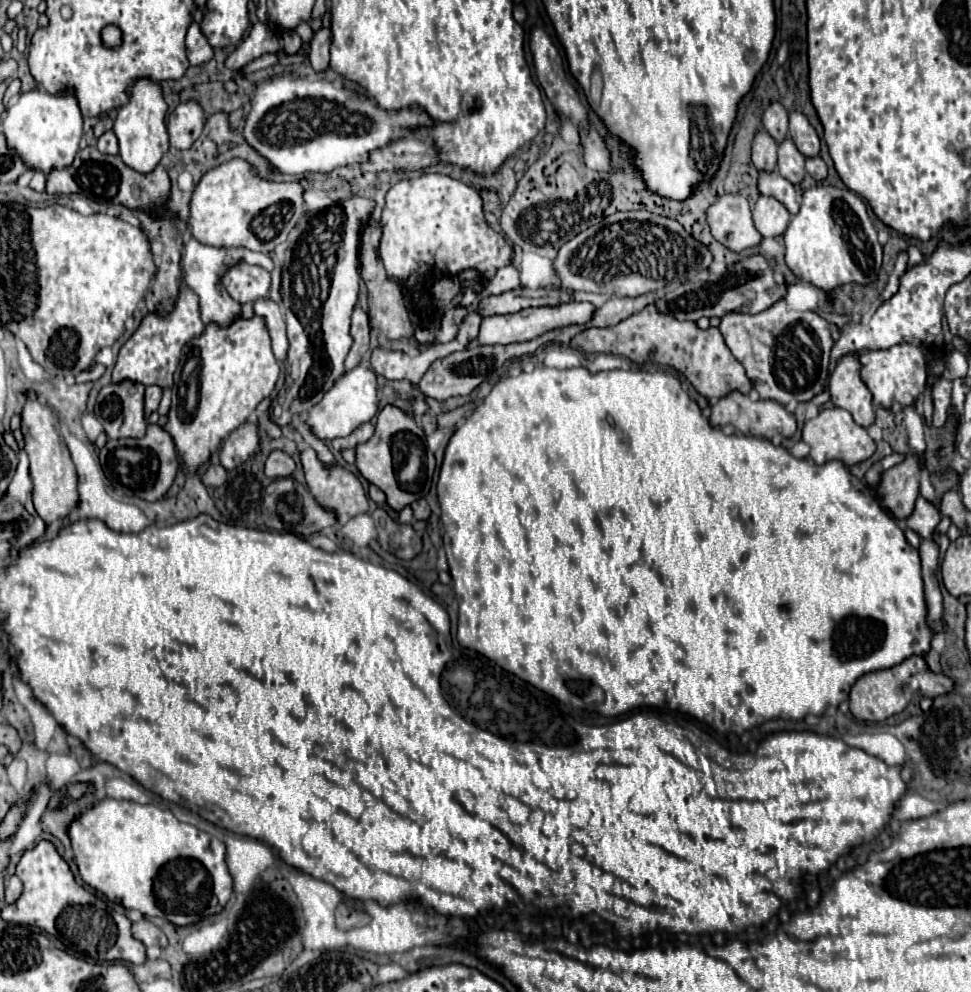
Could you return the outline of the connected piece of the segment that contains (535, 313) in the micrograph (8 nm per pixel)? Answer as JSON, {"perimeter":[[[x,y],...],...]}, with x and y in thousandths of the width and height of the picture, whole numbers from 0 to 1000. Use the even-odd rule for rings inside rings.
{"perimeter":[[[587,303],[587,305],[577,305],[573,309],[544,309],[538,311],[533,316],[525,316],[525,318],[507,318],[507,320],[498,320],[496,328],[494,328],[494,338],[492,338],[492,346],[496,348],[523,348],[523,346],[531,346],[531,344],[546,344],[552,342],[554,338],[575,332],[575,330],[585,330],[585,328],[604,328],[610,318],[612,318],[614,309],[606,303]]]}

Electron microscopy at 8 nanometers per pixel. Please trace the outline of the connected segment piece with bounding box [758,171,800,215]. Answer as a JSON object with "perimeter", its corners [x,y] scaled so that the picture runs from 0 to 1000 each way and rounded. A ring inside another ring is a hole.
{"perimeter":[[[783,174],[783,180],[781,180],[781,191],[785,197],[791,197],[791,199],[797,199],[801,201],[812,213],[814,217],[820,217],[824,207],[822,207],[822,201],[820,201],[820,191],[814,182],[805,180],[803,174]]]}

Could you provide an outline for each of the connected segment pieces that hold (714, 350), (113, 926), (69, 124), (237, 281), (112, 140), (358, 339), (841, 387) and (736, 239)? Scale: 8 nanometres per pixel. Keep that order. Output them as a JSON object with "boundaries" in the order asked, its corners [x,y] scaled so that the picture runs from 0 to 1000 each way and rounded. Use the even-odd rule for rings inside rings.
{"boundaries":[[[[667,307],[659,316],[649,318],[634,330],[601,332],[591,340],[591,344],[593,350],[601,356],[632,356],[643,358],[653,366],[671,364],[690,368],[700,374],[727,402],[742,402],[756,392],[764,396],[770,396],[774,392],[774,384],[768,380],[764,366],[752,356],[739,330],[729,330],[725,334],[715,324],[696,324],[690,322],[690,318],[678,316],[674,307]]],[[[39,848],[33,856],[29,856],[16,872],[16,882],[23,886],[25,898],[16,910],[2,916],[4,928],[37,932],[43,939],[58,943],[72,963],[89,967],[93,971],[109,971],[122,967],[134,971],[150,969],[148,951],[138,947],[134,941],[134,926],[119,918],[109,906],[101,906],[99,900],[82,894],[70,870],[58,858],[54,848]]],[[[43,90],[21,94],[19,100],[6,110],[2,132],[10,148],[27,160],[29,168],[43,170],[45,174],[51,172],[51,168],[70,168],[76,162],[84,140],[84,114],[80,100],[74,90],[64,90],[58,96]]],[[[247,265],[229,279],[233,293],[245,305],[260,305],[264,299],[276,299],[278,275],[270,269]]],[[[109,132],[105,138],[101,138],[101,152],[111,156],[122,156],[122,140],[117,132]]],[[[371,305],[365,309],[365,316],[363,316],[363,328],[360,328],[360,338],[365,342],[363,350],[360,350],[360,356],[354,364],[354,374],[358,376],[363,370],[367,370],[375,356],[381,352],[381,328],[379,328],[379,318],[377,314],[371,309]]],[[[873,356],[863,364],[855,380],[855,400],[861,410],[867,410],[877,416],[880,424],[888,430],[900,426],[900,408],[894,390],[886,382],[884,362]]],[[[742,197],[729,213],[729,225],[733,237],[756,255],[779,249],[785,243],[785,237],[774,225],[772,207],[764,197]]]]}

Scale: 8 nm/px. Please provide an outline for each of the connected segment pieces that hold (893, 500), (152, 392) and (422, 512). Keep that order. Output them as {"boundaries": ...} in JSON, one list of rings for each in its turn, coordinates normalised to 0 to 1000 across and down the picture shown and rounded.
{"boundaries":[[[[933,459],[933,463],[915,473],[908,479],[908,487],[904,491],[906,495],[906,507],[910,513],[915,513],[923,523],[933,523],[939,513],[941,505],[945,501],[947,493],[947,467],[945,459]]],[[[152,388],[150,390],[150,418],[154,418],[157,414],[163,412],[163,406],[165,406],[165,400],[167,400],[167,392],[163,388]]],[[[428,503],[424,507],[424,513],[426,513],[428,523],[441,523],[443,521],[443,509],[441,509],[439,503]]]]}

